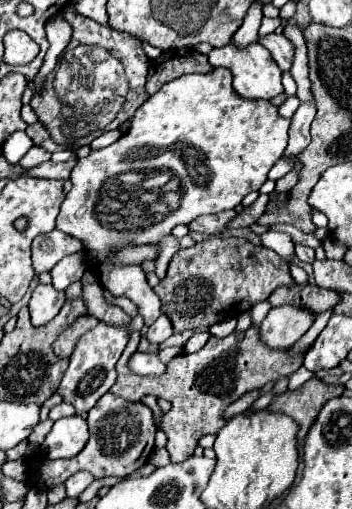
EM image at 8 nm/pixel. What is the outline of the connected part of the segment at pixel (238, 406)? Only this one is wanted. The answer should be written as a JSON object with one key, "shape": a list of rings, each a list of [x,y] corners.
{"shape":[[[257,390],[243,394],[239,400],[235,400],[233,404],[229,404],[229,406],[225,408],[223,416],[225,416],[225,418],[229,418],[229,416],[235,416],[235,414],[241,414],[241,412],[245,412],[247,408],[251,408],[251,404],[253,404],[257,398],[259,398],[259,392],[257,392]]]}

